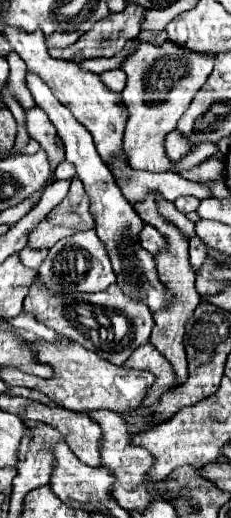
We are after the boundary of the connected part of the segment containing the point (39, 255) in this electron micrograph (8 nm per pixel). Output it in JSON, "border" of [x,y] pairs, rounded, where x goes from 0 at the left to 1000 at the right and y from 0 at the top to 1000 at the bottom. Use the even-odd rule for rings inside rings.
{"border":[[[113,477],[87,485],[87,500],[104,504],[104,512],[139,515],[139,519],[165,519],[173,508],[190,504],[208,481],[139,481],[139,477]]]}

